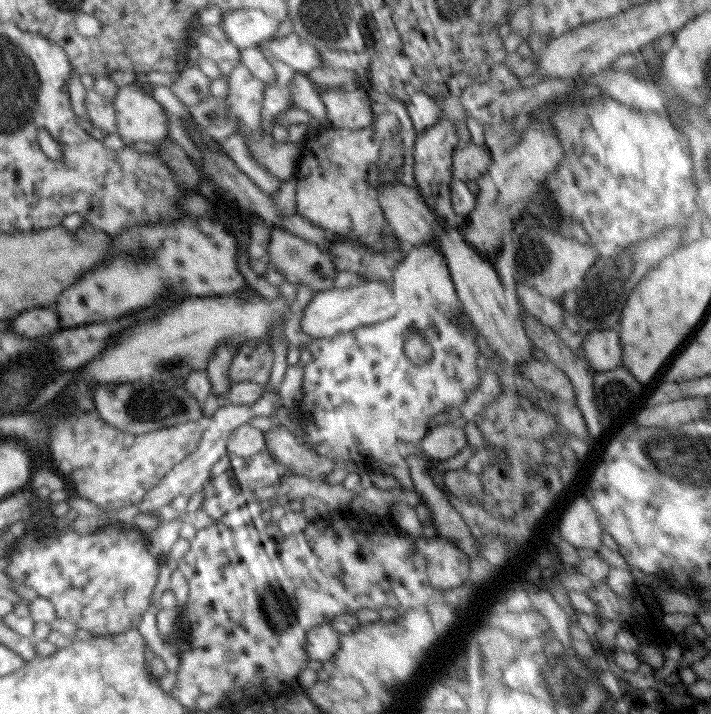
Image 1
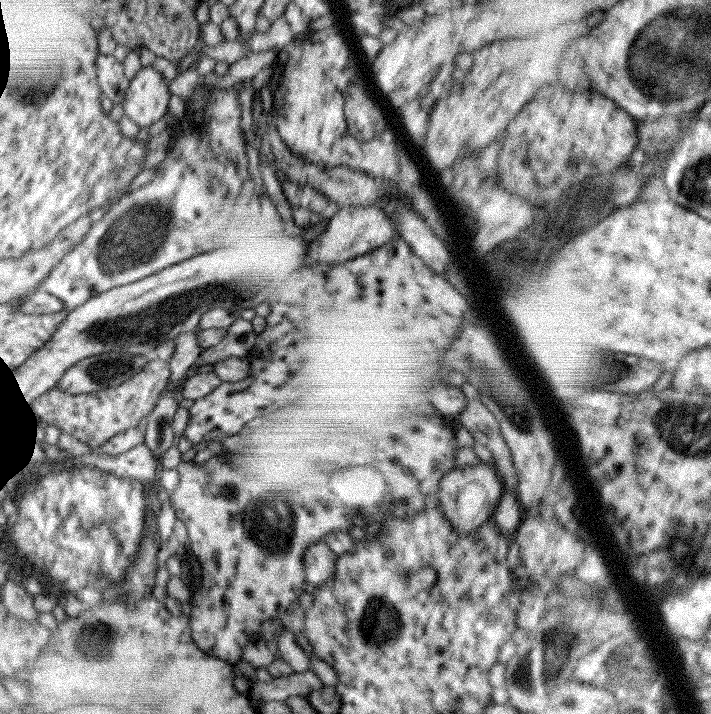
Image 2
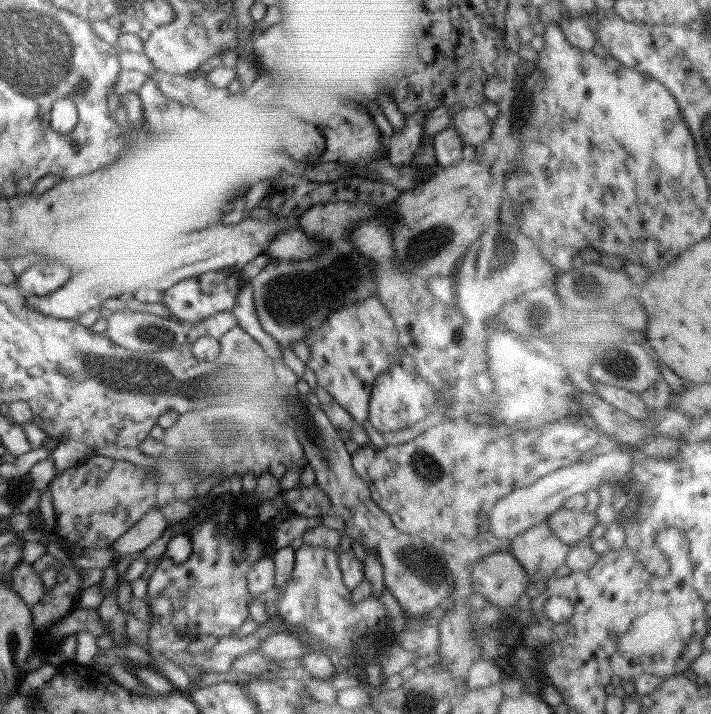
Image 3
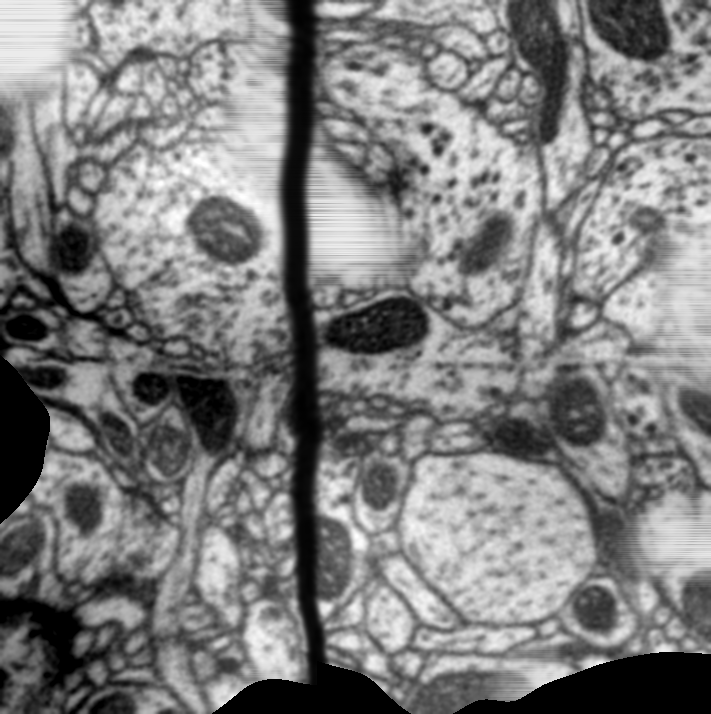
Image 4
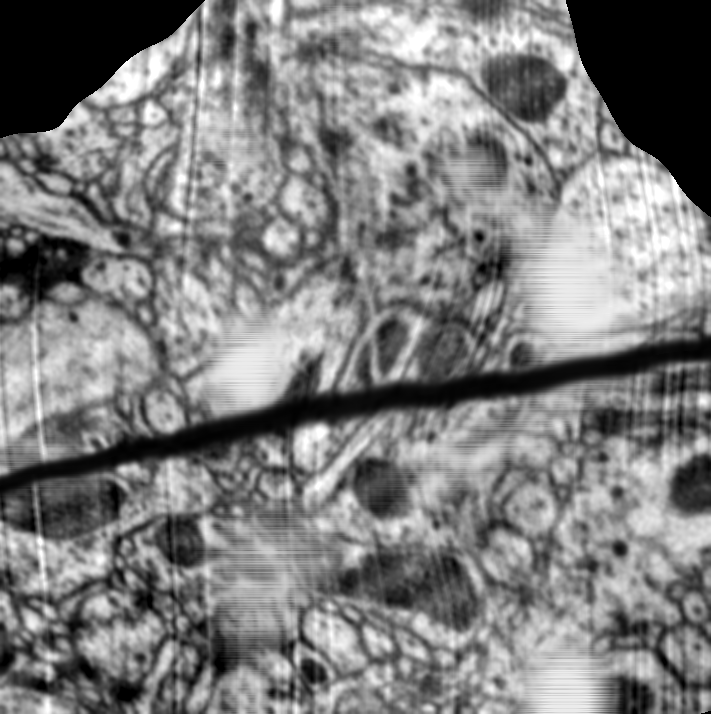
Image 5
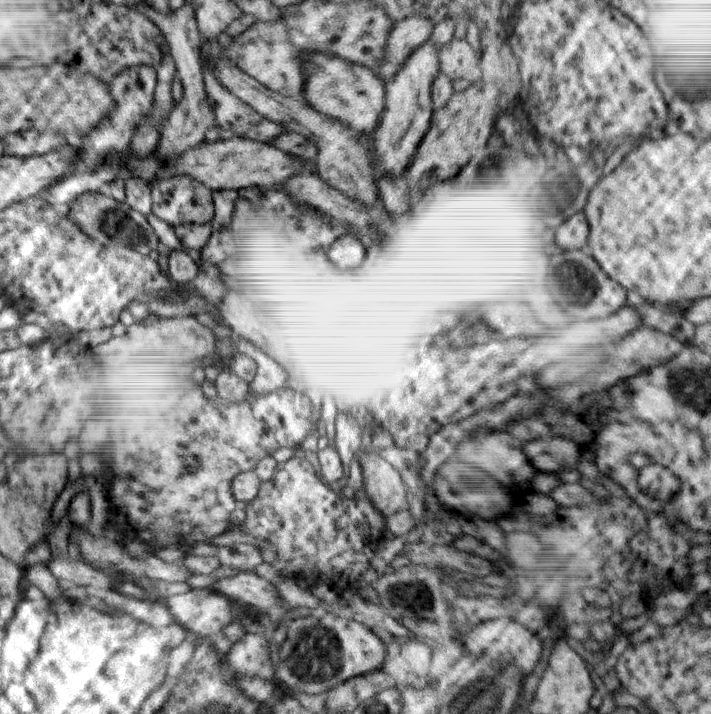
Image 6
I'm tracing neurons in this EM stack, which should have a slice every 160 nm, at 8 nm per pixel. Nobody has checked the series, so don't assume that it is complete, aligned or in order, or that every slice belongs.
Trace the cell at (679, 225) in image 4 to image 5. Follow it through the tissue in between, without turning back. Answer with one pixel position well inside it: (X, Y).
(124, 280)

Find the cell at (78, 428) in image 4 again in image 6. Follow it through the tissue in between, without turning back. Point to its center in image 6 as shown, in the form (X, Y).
(566, 692)

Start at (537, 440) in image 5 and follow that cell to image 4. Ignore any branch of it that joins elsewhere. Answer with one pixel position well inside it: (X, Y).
(283, 518)

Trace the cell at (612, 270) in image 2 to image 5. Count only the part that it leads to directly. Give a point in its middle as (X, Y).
(626, 245)

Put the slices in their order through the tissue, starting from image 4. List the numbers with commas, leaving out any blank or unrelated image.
4, 2, 1, 6, 3, 5

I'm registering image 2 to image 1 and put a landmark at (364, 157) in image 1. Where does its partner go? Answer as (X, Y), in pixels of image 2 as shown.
(334, 65)

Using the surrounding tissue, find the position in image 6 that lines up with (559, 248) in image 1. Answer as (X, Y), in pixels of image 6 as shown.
(528, 143)

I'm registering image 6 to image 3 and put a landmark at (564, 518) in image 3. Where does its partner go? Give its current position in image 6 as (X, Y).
(529, 446)

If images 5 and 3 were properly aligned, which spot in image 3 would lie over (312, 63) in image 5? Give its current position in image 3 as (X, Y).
(538, 30)

